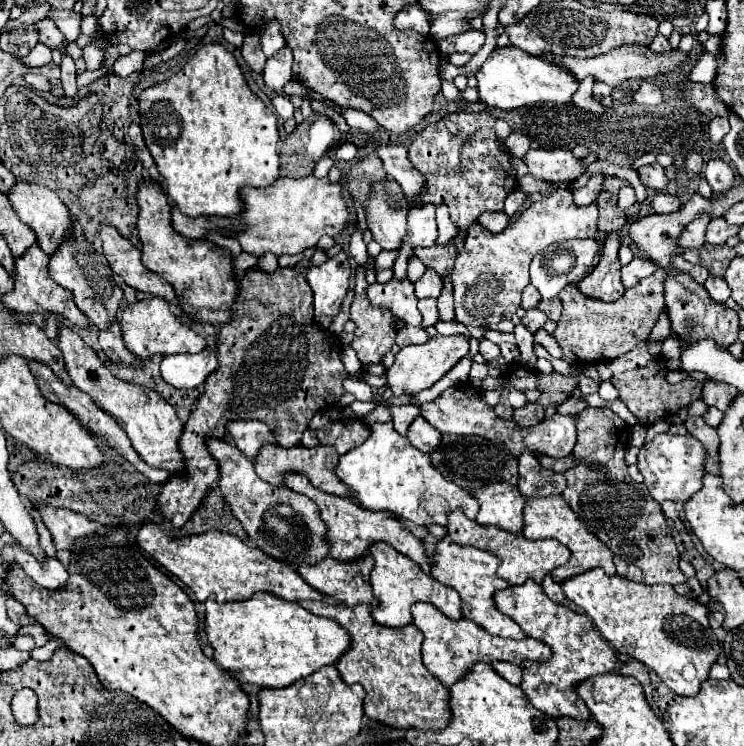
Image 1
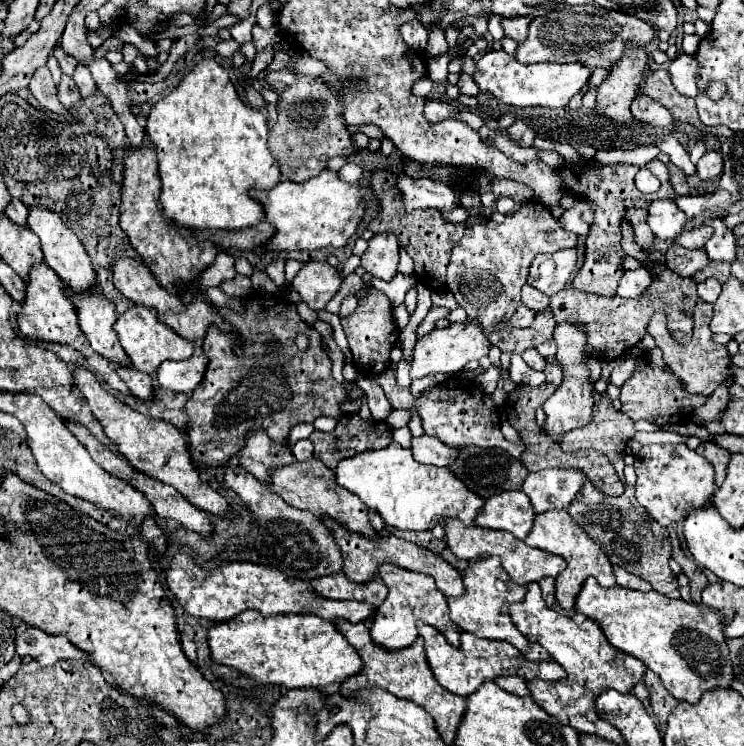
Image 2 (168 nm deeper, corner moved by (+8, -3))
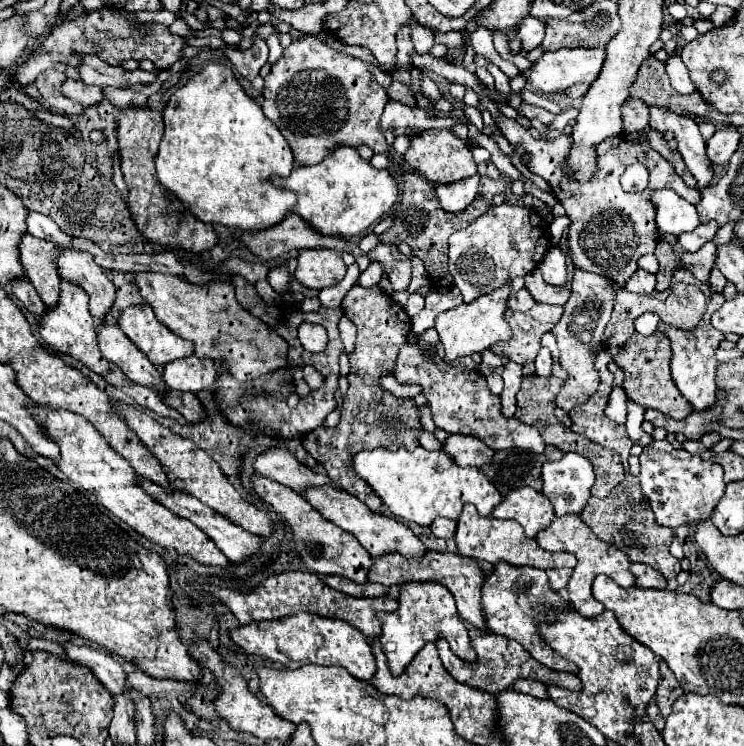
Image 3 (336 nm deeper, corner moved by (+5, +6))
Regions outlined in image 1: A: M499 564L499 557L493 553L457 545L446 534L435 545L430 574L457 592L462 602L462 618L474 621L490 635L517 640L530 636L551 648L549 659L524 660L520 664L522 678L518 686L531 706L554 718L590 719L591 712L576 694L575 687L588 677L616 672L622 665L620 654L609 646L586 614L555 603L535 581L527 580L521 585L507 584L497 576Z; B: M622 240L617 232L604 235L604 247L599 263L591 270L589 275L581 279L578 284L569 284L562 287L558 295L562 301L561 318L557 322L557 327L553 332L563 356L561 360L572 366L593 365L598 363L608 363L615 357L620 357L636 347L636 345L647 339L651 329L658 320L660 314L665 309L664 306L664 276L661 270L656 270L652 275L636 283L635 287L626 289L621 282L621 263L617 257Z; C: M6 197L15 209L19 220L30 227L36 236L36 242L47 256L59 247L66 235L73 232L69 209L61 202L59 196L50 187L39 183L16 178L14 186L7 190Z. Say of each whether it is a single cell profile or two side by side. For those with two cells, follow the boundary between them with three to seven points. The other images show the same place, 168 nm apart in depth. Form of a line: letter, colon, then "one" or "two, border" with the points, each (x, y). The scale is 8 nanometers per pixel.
A: two, border (509, 586), (496, 590), (492, 594), (492, 601), (526, 635)
B: two, border (577, 284), (576, 287), (587, 297), (605, 301), (614, 300), (626, 289)
C: one

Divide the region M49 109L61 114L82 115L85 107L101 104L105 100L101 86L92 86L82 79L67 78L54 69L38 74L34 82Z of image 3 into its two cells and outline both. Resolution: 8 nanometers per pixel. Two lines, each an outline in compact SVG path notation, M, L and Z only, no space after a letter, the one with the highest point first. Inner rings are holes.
M54 69L46 70L38 74L33 83L35 83L41 97L47 102L49 109L61 114L82 115L84 106L70 98L61 95L62 82L67 79L64 72Z
M65 79L62 82L61 95L84 107L101 104L105 100L101 86L88 85L82 79Z

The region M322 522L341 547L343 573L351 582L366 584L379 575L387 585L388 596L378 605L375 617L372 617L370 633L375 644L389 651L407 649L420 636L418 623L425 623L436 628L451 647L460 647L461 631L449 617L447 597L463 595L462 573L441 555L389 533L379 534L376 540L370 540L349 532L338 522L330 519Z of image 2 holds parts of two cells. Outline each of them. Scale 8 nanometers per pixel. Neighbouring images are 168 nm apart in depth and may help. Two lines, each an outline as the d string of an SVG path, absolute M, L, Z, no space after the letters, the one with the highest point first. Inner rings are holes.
M325 519L322 522L333 533L336 544L341 547L343 573L351 582L366 584L366 582L370 582L378 576L378 569L382 564L392 564L410 572L431 576L439 590L445 594L445 597L463 595L462 573L459 573L449 562L446 562L441 555L435 554L435 552L431 552L426 548L420 548L411 542L406 542L397 536L389 535L389 533L379 534L376 540L370 540L359 534L349 532L343 526L340 526L338 522L330 519Z
M382 564L378 575L387 585L388 596L378 605L375 617L372 617L370 633L375 644L389 651L407 649L420 636L418 623L425 623L436 628L451 647L460 647L461 631L451 621L447 597L439 590L431 576L410 572L392 564Z

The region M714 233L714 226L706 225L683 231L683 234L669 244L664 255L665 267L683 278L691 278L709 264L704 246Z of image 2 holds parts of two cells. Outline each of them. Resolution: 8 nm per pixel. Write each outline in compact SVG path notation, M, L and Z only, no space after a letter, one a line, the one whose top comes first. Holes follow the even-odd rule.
M712 225L701 226L699 228L693 227L690 230L683 231L683 234L676 239L675 243L687 250L704 249L706 242L708 242L713 233L714 226Z
M675 242L669 244L664 255L665 267L683 278L691 278L709 264L709 257L704 249L687 250Z

